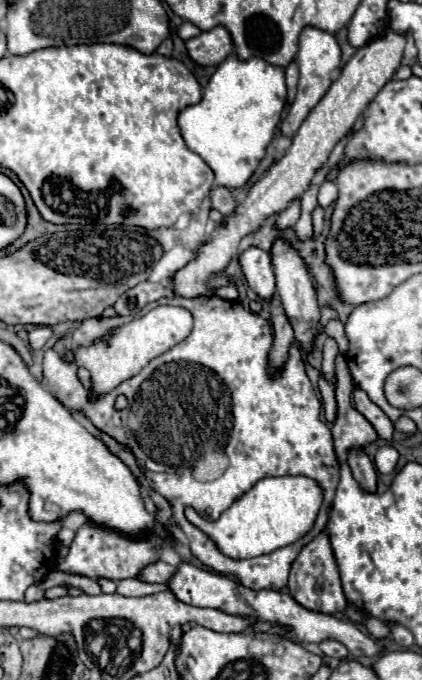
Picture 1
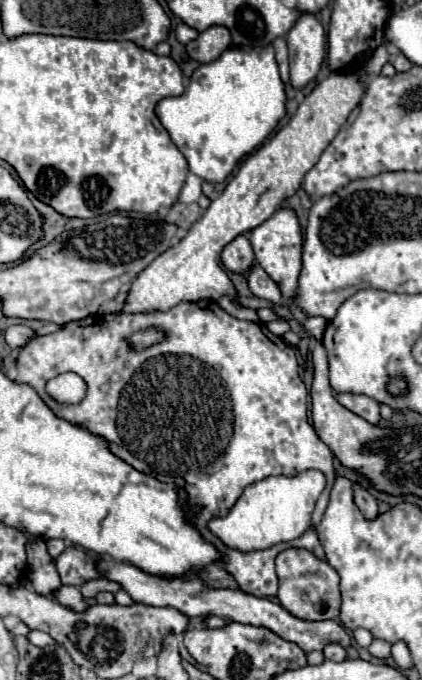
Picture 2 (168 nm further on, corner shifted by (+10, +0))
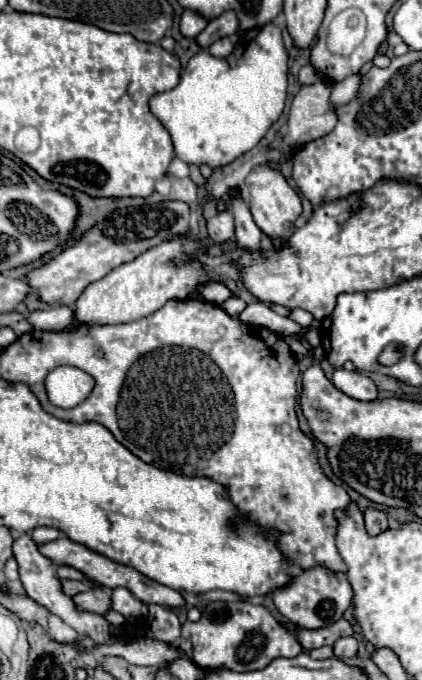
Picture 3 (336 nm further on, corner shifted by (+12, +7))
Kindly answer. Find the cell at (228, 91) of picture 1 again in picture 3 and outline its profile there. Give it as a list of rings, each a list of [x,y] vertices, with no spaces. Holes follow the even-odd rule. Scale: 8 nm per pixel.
[[[266,24],[260,30],[250,30],[242,36],[234,52],[226,58],[214,58],[208,50],[198,52],[186,64],[180,82],[168,92],[160,92],[150,100],[150,112],[170,132],[174,154],[186,164],[208,164],[212,168],[230,164],[244,152],[252,150],[268,128],[280,118],[286,102],[288,52],[282,42],[282,32],[276,24]]]

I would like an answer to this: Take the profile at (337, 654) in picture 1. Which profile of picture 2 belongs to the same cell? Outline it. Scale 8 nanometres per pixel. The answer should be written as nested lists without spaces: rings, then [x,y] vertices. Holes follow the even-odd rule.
[[[328,643],[324,647],[324,657],[330,659],[330,661],[344,661],[346,659],[346,651],[338,643]]]

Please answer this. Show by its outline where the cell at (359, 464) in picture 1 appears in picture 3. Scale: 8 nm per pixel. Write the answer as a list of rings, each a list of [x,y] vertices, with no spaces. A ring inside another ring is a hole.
[[[366,510],[364,514],[364,522],[366,522],[366,532],[370,536],[378,536],[380,532],[386,532],[388,530],[388,520],[384,516],[384,512],[378,512],[378,510]]]

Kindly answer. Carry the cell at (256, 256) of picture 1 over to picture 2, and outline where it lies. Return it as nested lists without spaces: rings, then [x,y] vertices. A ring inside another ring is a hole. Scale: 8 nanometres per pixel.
[[[238,235],[230,245],[226,245],[220,259],[228,271],[240,275],[246,275],[246,267],[250,267],[250,263],[256,263],[250,241],[244,235]]]

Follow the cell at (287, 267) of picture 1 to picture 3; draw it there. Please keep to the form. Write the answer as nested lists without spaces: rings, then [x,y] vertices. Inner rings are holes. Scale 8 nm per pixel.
[[[256,164],[244,180],[242,196],[252,210],[254,222],[262,228],[262,232],[272,240],[274,246],[282,246],[286,242],[286,238],[292,234],[292,226],[302,212],[300,198],[298,198],[296,190],[286,182],[282,172],[272,168],[270,164]]]

